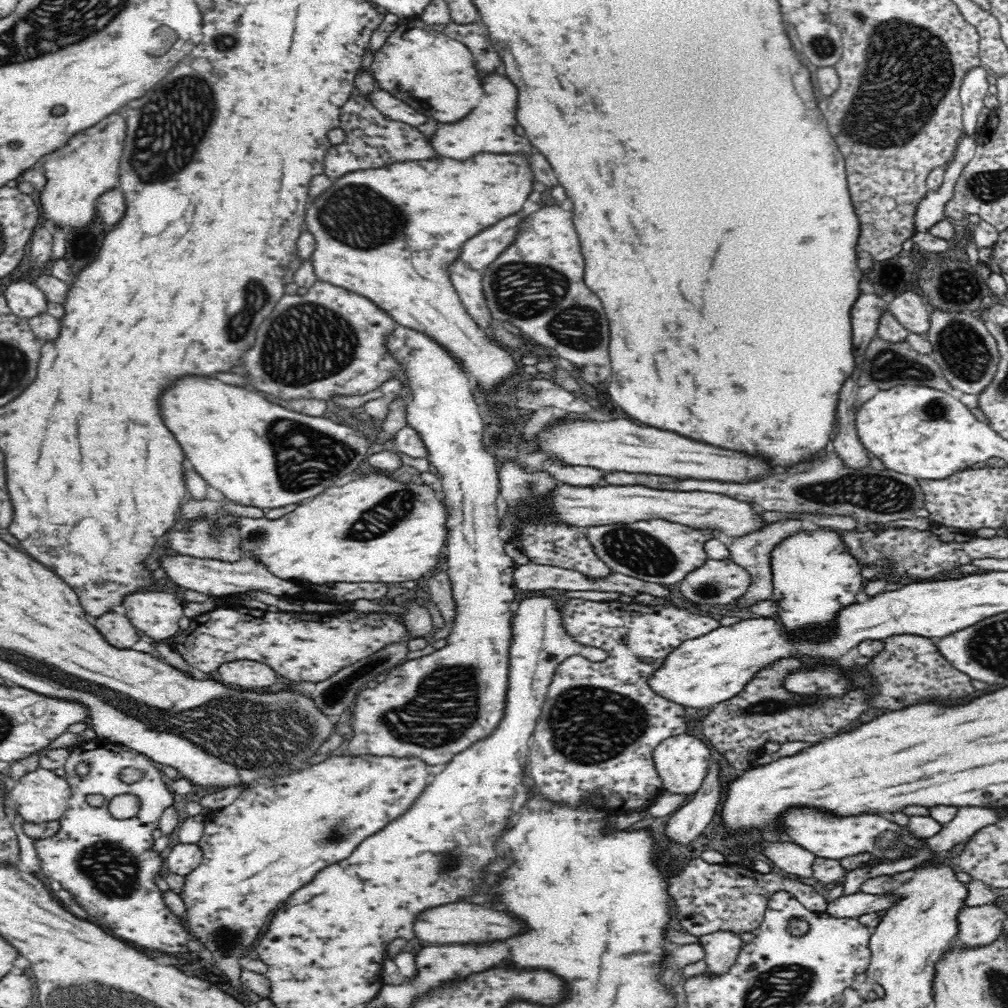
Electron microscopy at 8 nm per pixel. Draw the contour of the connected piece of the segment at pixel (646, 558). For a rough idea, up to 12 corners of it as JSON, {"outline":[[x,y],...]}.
{"outline":[[661,518],[591,526],[614,573],[676,584],[709,558],[708,529]]}

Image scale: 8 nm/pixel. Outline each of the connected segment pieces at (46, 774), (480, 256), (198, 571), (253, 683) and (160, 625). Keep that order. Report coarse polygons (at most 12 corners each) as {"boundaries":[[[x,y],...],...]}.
{"boundaries":[[[38,767],[11,784],[19,819],[59,820],[69,782]],[[521,211],[462,245],[459,261],[487,267],[514,242]],[[166,554],[166,576],[213,598],[303,595],[250,555],[236,562]],[[240,659],[218,666],[224,684],[266,690],[276,672],[262,662]],[[142,590],[121,605],[137,630],[168,642],[180,630],[180,598]]]}

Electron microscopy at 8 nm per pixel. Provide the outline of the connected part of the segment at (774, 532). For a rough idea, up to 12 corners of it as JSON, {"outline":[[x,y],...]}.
{"outline":[[803,512],[764,525],[728,547],[752,577],[738,609],[773,593],[771,552],[786,528],[800,530]]}

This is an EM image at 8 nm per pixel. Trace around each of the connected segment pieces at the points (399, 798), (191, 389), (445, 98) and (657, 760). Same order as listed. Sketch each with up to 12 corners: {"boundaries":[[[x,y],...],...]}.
{"boundaries":[[[334,756],[205,815],[176,890],[238,988],[272,910],[406,813],[419,758]],[[216,378],[164,424],[206,483],[264,510],[364,462],[364,433]],[[429,25],[373,54],[379,88],[438,122],[482,84],[468,47]],[[686,733],[660,742],[652,758],[664,790],[694,794],[713,761]]]}

